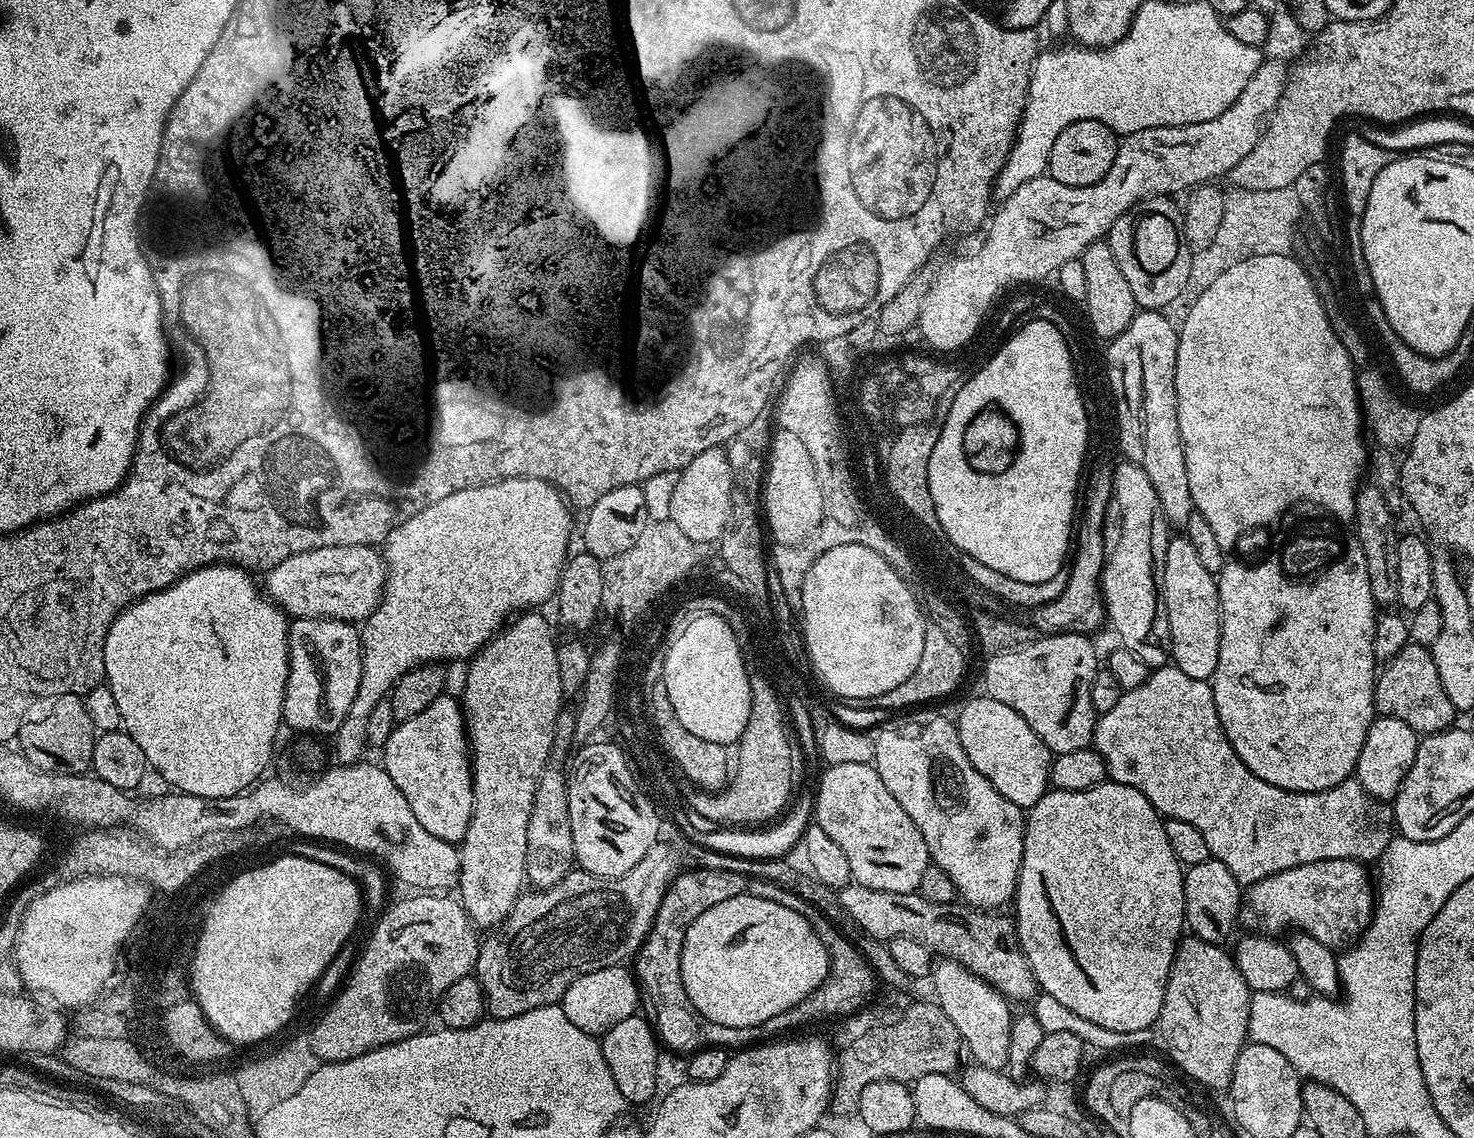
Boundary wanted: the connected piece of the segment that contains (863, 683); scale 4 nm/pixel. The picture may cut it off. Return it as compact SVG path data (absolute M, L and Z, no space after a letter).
M863 542L833 543L813 562L802 588L800 616L804 620L802 635L815 675L820 675L825 686L836 696L871 702L875 696L894 690L894 686L902 686L902 682L918 670L926 627L925 613L907 581L883 555L868 549Z

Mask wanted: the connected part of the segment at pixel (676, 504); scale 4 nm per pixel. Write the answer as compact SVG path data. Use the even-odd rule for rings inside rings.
M723 447L702 450L698 458L694 458L682 469L676 477L674 498L670 498L670 510L673 521L682 524L690 534L696 535L699 540L708 540L708 536L716 536L726 528L728 510L728 468L733 465L730 456L724 453Z

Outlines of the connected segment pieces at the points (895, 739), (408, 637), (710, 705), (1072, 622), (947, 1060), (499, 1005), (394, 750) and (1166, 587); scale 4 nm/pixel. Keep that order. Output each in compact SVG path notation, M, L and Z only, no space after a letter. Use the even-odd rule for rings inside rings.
M912 710L889 719L892 720L889 724L881 726L880 732L875 733L876 773L882 782L886 782L886 790L898 798L898 806L910 814L910 822L918 826L931 863L950 874L950 882L954 882L959 899L977 910L1003 909L1000 907L1015 897L1020 877L1025 809L1014 806L1010 798L1002 798L992 783L974 770L974 762L970 762L970 758L966 758L966 750L962 750L955 723L932 711L936 710Z
M508 476L504 480L494 480L491 482L485 482L483 484L475 484L472 488L457 488L451 492L446 498L442 498L442 502L434 502L430 506L423 508L418 514L414 514L410 518L406 518L402 523L396 525L388 534L387 540L382 545L382 555L384 557L384 567L386 569L384 573L384 592L380 595L380 605L369 614L368 619L363 621L362 627L359 629L360 633L360 653L362 654L362 670L360 671L360 681L358 682L358 694L354 694L354 702L350 702L350 710L346 710L346 718L342 718L342 726L338 726L338 730L334 733L334 740L336 740L336 756L334 752L334 760L337 765L351 766L361 759L360 756L364 752L364 739L368 736L368 715L375 710L380 704L380 699L387 697L391 693L392 687L396 685L397 680L404 676L412 668L419 668L421 666L432 666L437 662L436 660L464 660L476 655L501 628L505 627L517 614L523 614L529 610L539 609L539 604L544 604L553 599L556 594L556 585L560 582L560 569L564 567L566 563L566 557L569 555L570 549L568 549L568 543L572 540L572 512L569 501L566 499L563 492L554 484L548 483L547 480L539 480L538 478L530 478L529 476Z
M712 612L708 620L695 620L671 637L663 686L678 722L695 738L732 746L746 730L752 705L747 666L735 630L723 617Z
M1100 452L1097 456L1094 456L1094 459L1091 461L1094 467L1096 467L1096 476L1092 476L1092 504L1082 504L1082 519L1080 522L1084 526L1084 536L1074 536L1074 540L1088 540L1088 544L1074 544L1074 551L1070 556L1070 567L1068 568L1068 573L1070 574L1070 582L1066 582L1066 590L1062 590L1062 594L1058 594L1058 598L1054 598L1054 602L1046 602L1042 606L1038 606L1037 608L1031 609L1030 616L1032 616L1032 620L1030 619L1031 627L1035 628L1037 633L1040 634L1055 634L1057 632L1073 632L1074 634L1078 634L1079 636L1088 636L1089 634L1093 634L1092 632L1096 632L1099 630L1103 624L1106 624L1106 609L1104 607L1104 590L1102 587L1102 581L1104 578L1104 563L1100 561L1100 542L1104 538L1106 538L1106 531L1104 531L1104 519L1108 516L1108 508L1110 512L1110 505L1113 503L1112 499L1112 483L1108 481L1108 468L1109 466L1114 464L1113 457L1107 456L1106 453Z
M923 999L923 1007L912 1008L895 1027L880 1028L880 1031L869 1032L852 1044L844 1057L834 1064L834 1091L831 1107L840 1112L857 1111L859 1095L870 1082L879 1080L897 1080L915 1082L923 1075L949 1075L955 1073L960 1064L962 1041L954 1022L940 1005L931 999Z
M573 870L564 875L554 886L525 891L514 902L503 925L489 935L493 936L488 941L485 939L481 943L474 975L484 991L484 1007L489 1017L505 1020L524 1014L526 1010L561 1003L564 991L568 989L570 982L574 982L574 978L582 975L580 968L590 958L588 942L586 948L558 946L556 940L548 938L546 944L542 944L542 938L538 938L536 942L534 938L522 938L522 934L528 930L526 926L530 922L544 916L556 902L580 894L580 890L584 892L588 888L591 888L591 879L586 878L586 872Z
M442 694L434 698L434 702L430 702L422 714L401 720L395 727L384 744L382 767L390 774L390 778L394 778L394 786L402 790L406 802L410 802L410 810L414 810L414 818L418 818L422 827L430 830L434 838L459 845L472 817L472 766L461 701L451 700L448 694Z
M1176 534L1168 541L1162 590L1170 622L1171 663L1189 678L1211 681L1220 645L1220 586L1213 572L1202 566L1187 535Z

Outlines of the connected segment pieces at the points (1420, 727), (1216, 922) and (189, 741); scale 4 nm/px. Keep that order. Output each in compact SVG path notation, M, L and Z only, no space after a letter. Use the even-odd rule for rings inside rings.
M1408 643L1392 660L1379 669L1376 678L1376 711L1382 716L1393 716L1417 734L1445 732L1457 723L1458 713L1450 702L1442 678L1438 678L1438 666L1434 666L1431 651L1425 645Z
M1209 858L1185 871L1184 918L1191 935L1211 944L1227 945L1227 940L1233 939L1232 931L1240 924L1241 903L1242 886L1222 861Z
M209 564L206 568L199 568L188 575L171 584L168 588L163 588L161 592L152 592L149 596L144 596L140 600L135 600L129 607L117 616L116 620L110 626L110 630L106 633L106 642L104 643L104 674L106 677L106 685L113 692L114 701L117 702L118 710L121 714L121 725L123 731L128 732L130 738L134 738L138 742L138 746L142 748L145 754L147 765L162 774L162 778L186 796L201 796L207 800L217 800L218 798L230 798L231 796L239 796L241 792L248 791L253 784L257 783L269 771L268 763L272 760L272 747L276 744L276 731L282 728L282 717L284 715L284 690L286 688L286 678L288 677L288 626L289 617L285 616L271 600L265 598L256 589L256 584L251 580L249 573L245 569L237 568L231 564Z

